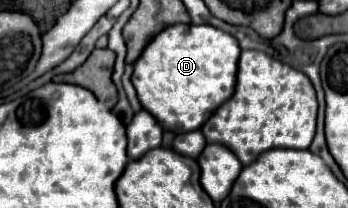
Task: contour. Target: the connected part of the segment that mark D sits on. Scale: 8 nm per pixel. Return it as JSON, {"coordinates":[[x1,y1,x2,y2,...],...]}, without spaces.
{"coordinates":[[176,24,164,28,134,62,132,84,144,110,148,110,164,130,174,134,192,132,214,114,214,110,234,94,240,46,236,38,214,28]]}

